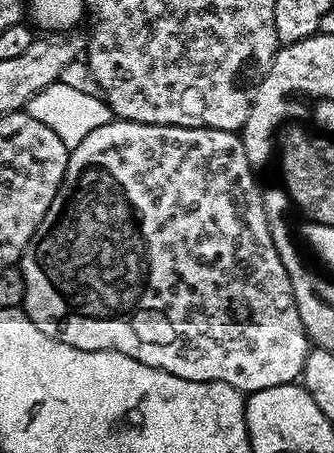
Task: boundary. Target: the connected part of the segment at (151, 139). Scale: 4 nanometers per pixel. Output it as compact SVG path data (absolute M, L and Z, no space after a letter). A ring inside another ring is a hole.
M112 119L105 126L97 126L78 146L74 147L69 154L69 166L65 172L65 182L59 187L51 207L47 207L47 215L39 223L35 235L25 248L25 254L21 256L19 268L25 280L25 297L23 308L25 314L51 339L59 339L59 343L67 343L76 349L87 351L99 351L100 349L114 349L116 353L127 355L147 367L155 367L167 371L171 375L179 375L179 379L191 379L192 381L218 381L227 383L231 387L241 390L242 394L248 395L255 391L263 391L267 387L279 387L280 385L292 385L300 378L305 362L305 356L309 353L311 342L309 334L305 332L303 323L299 319L299 307L295 303L295 295L291 287L291 279L279 259L279 251L271 239L271 231L267 223L267 215L261 198L261 186L254 173L252 165L247 159L245 142L237 133L228 133L222 129L192 129L191 127L175 127L174 125L152 125L151 123L135 123L134 121L123 121Z

